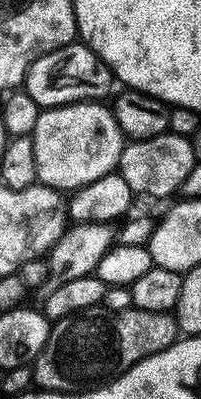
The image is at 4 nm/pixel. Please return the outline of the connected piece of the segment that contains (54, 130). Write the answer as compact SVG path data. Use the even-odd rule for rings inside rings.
M79 101L73 105L41 109L31 138L34 143L37 182L61 191L81 189L86 183L94 183L94 179L102 179L102 175L113 172L120 164L120 156L126 144L124 133L118 127L111 108L100 101Z

